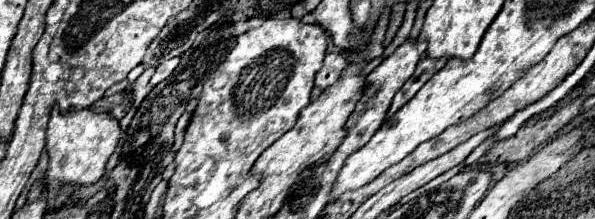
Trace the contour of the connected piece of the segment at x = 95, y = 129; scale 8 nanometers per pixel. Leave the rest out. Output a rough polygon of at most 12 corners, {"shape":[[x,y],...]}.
{"shape":[[92,107],[50,113],[46,181],[104,175],[120,123]]}

